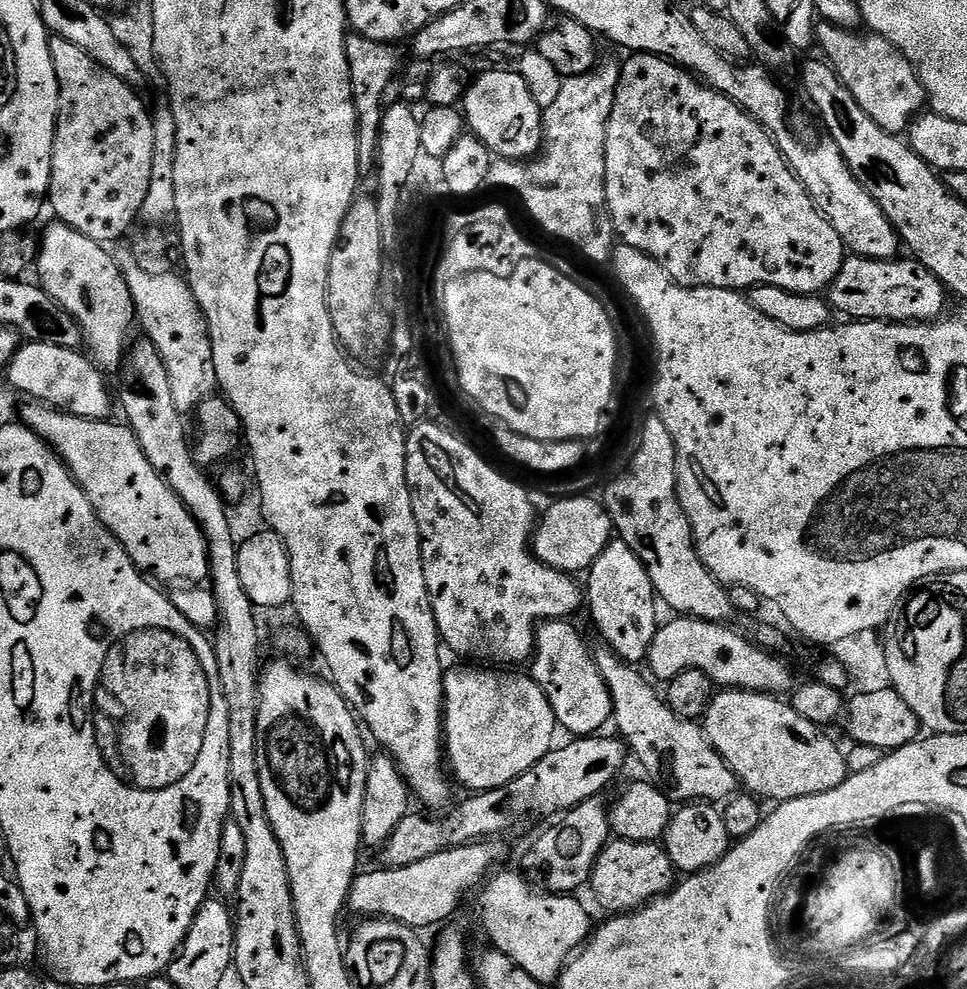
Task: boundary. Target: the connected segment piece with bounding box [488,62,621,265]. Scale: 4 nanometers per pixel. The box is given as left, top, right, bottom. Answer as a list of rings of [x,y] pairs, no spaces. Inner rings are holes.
[[[600,62],[584,74],[565,76],[558,98],[542,112],[542,155],[527,162],[496,158],[488,171],[488,184],[517,192],[525,210],[550,235],[573,244],[586,259],[604,265],[614,251],[612,221],[604,207],[604,183],[606,134],[620,70],[619,63]]]

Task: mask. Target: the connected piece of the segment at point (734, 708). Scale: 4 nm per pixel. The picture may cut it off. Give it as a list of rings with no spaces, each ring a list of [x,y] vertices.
[[[743,688],[717,691],[704,709],[702,727],[727,771],[729,768],[751,795],[764,802],[822,794],[850,775],[839,746],[776,694],[745,692]]]

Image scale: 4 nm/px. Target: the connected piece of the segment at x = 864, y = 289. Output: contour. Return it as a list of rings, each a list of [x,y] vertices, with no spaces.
[[[849,255],[832,283],[831,307],[835,311],[837,308],[838,311],[845,312],[848,315],[845,317],[856,322],[882,320],[893,324],[907,324],[937,319],[945,311],[944,284],[919,260],[900,259],[867,260],[864,256]]]

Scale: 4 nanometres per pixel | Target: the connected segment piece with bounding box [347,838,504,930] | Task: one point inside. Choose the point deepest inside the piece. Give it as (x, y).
(428, 892)

